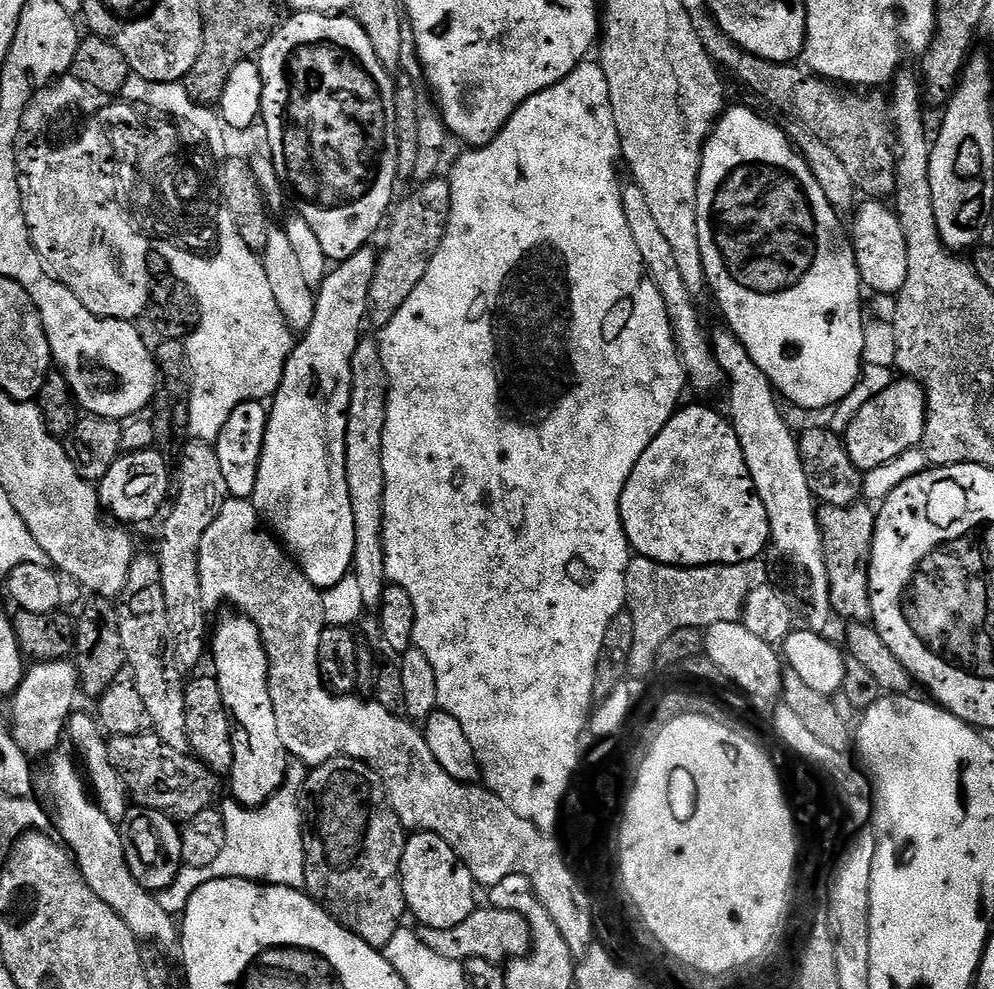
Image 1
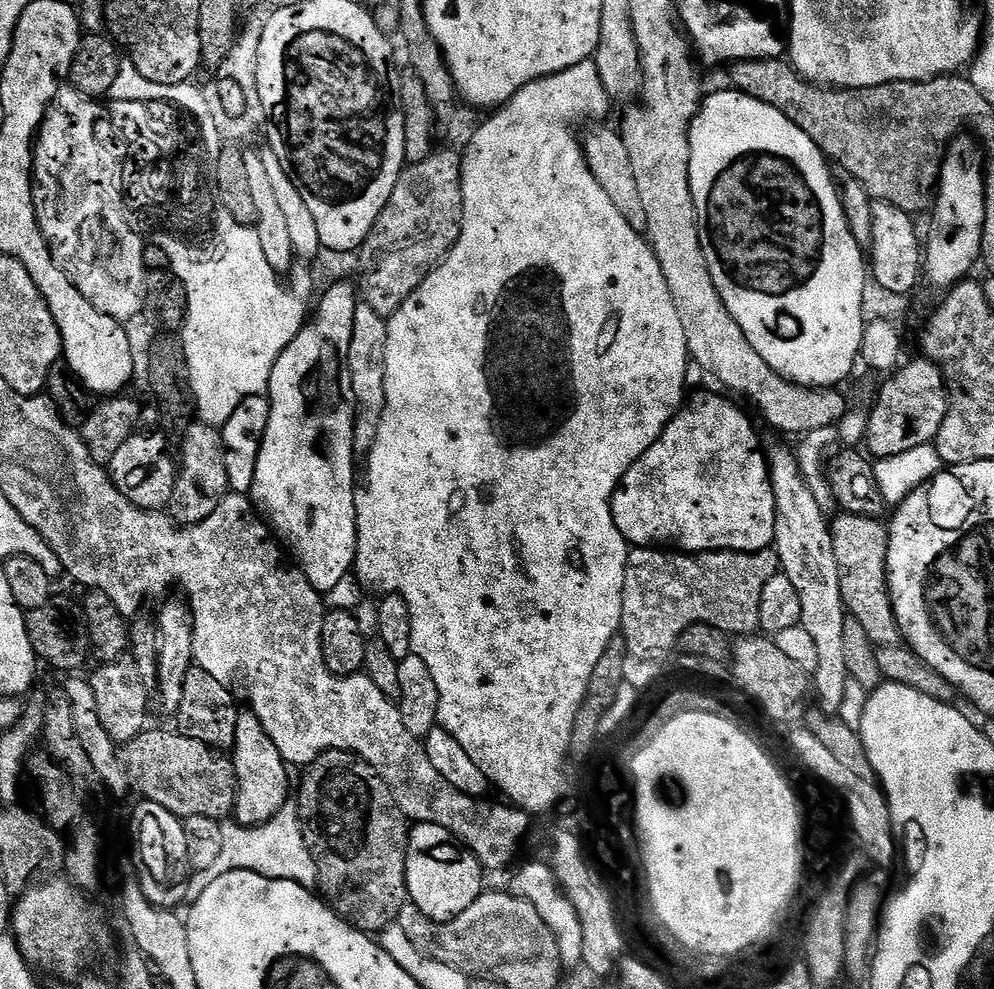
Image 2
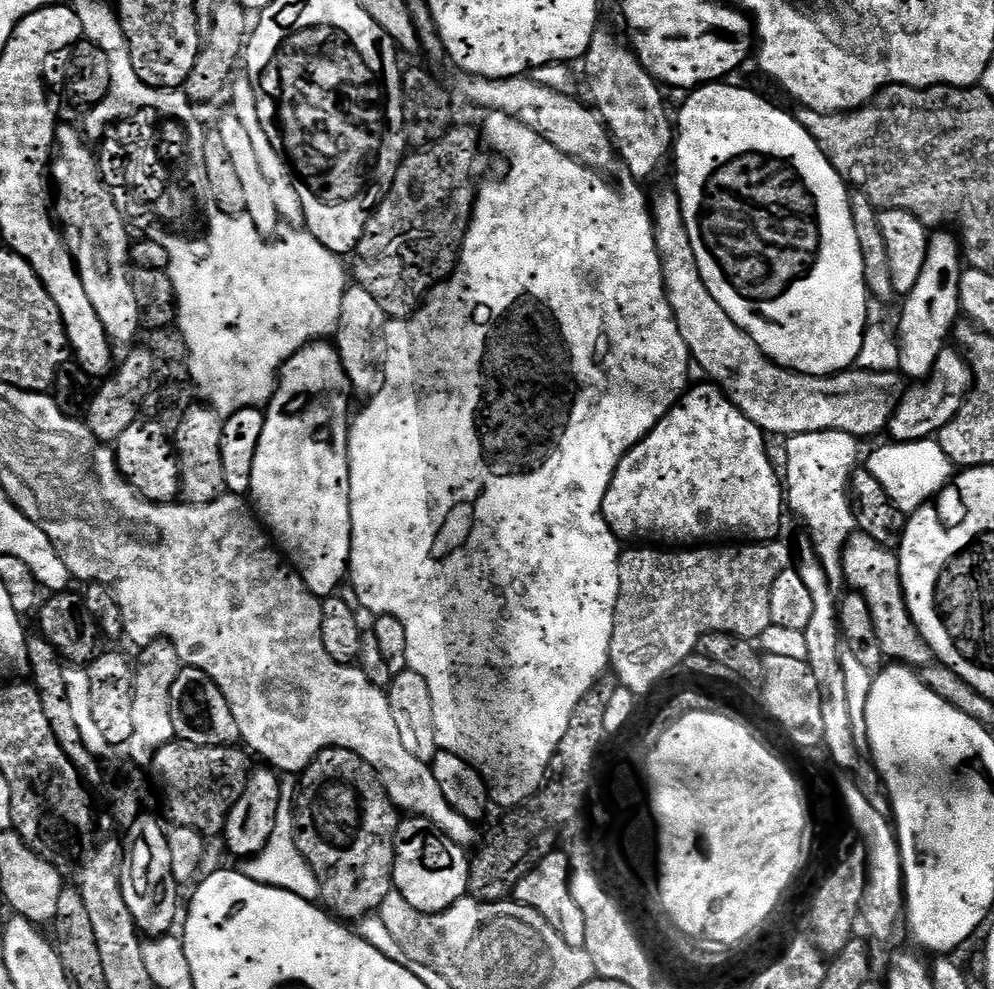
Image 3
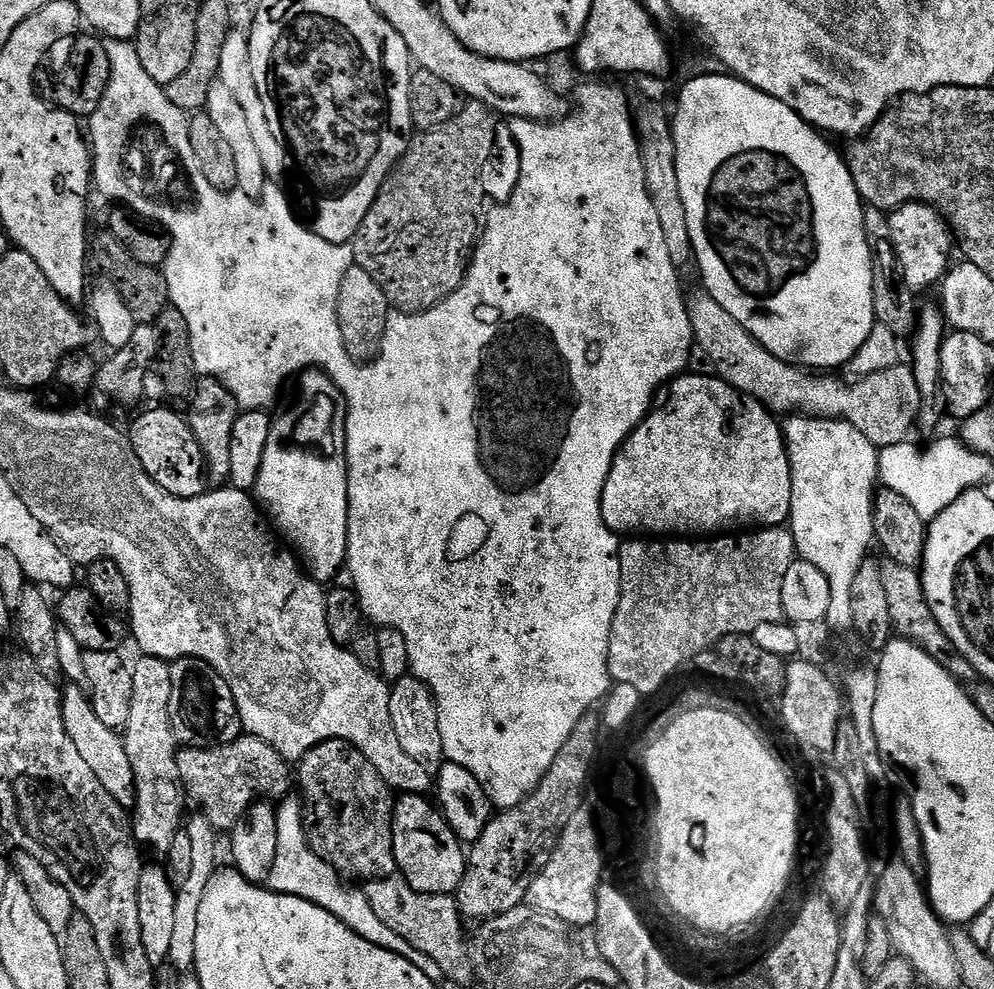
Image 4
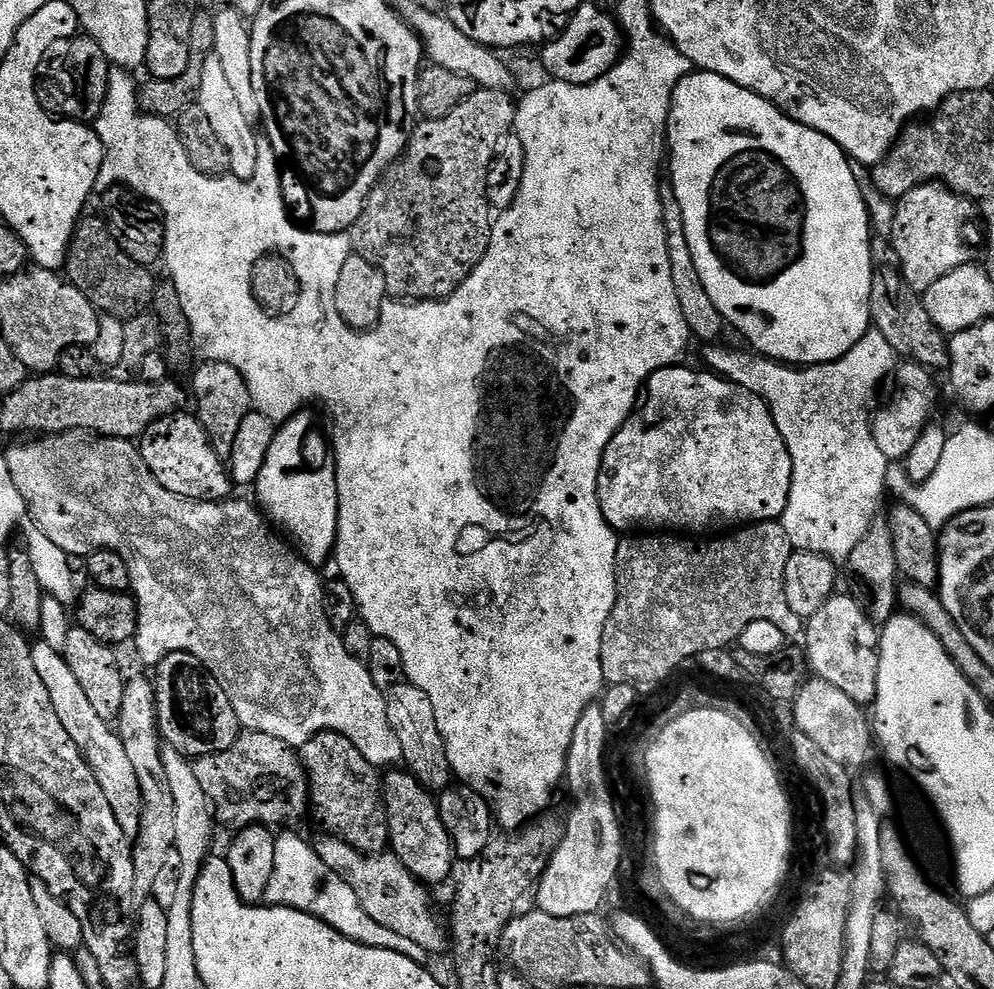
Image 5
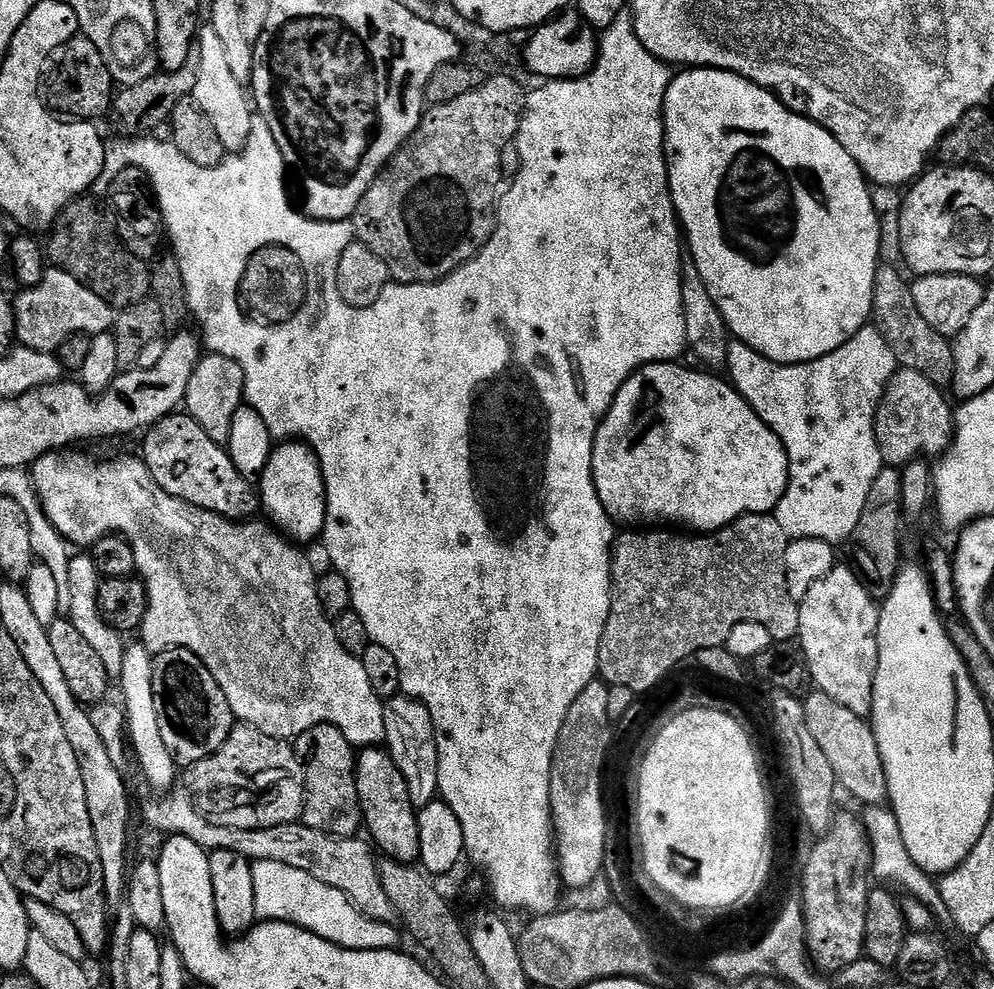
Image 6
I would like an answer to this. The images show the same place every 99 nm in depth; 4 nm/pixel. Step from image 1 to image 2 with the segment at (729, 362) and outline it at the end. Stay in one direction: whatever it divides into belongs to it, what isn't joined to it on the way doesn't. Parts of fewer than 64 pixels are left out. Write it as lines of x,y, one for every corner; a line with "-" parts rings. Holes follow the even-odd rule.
790,447
776,448
767,453
768,477
772,479
774,502
776,503
776,543
774,551
780,559
782,575
794,582
794,590
798,590
798,599
802,602
802,618
800,627
810,634
810,639
818,649
818,666
814,673
814,696
820,699
819,707
828,714
839,713
842,702
846,698
848,671
844,661
842,643
842,626
844,625
844,603
838,586
838,562
834,562
834,546
832,545
832,529
829,517
824,517
825,509
814,498
810,486
804,481
800,464
796,461
796,453

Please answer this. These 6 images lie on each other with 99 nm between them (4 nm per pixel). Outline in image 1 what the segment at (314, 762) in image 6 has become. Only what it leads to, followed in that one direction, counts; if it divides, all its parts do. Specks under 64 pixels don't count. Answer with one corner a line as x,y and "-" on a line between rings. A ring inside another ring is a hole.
335,756
305,775
300,810
304,821
304,888
325,912
362,942
383,950
405,923
406,905
400,881
406,829
388,800
384,782
373,768
349,756

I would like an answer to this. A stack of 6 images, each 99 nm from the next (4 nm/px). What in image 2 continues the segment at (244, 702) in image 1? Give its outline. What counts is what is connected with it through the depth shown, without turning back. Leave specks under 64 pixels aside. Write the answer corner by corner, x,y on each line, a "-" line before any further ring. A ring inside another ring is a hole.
244,710
239,713
236,721
236,747
231,749
230,759
236,774
235,823
242,824
245,828
256,828
259,824
270,822
270,818
278,815
282,806
289,803
290,768
251,711

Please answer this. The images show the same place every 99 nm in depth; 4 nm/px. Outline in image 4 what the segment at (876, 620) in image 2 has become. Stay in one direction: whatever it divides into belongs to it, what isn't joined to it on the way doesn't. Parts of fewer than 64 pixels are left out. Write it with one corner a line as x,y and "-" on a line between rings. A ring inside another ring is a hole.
885,559
883,563
884,565
882,563
879,565
878,571
882,590
886,590
886,603
890,606
890,622
893,633
901,640
909,640
911,644
917,644
923,652
938,662
938,666
945,668
957,680
961,682
975,681
977,675
974,666
970,666
970,662
966,662
966,658
962,658
962,654
954,646
954,642
950,642
950,638
946,638
946,632
942,630
942,626
938,626
938,620
934,618
934,614
930,610
930,602
926,602
921,573
915,568
898,566
898,562
890,559

